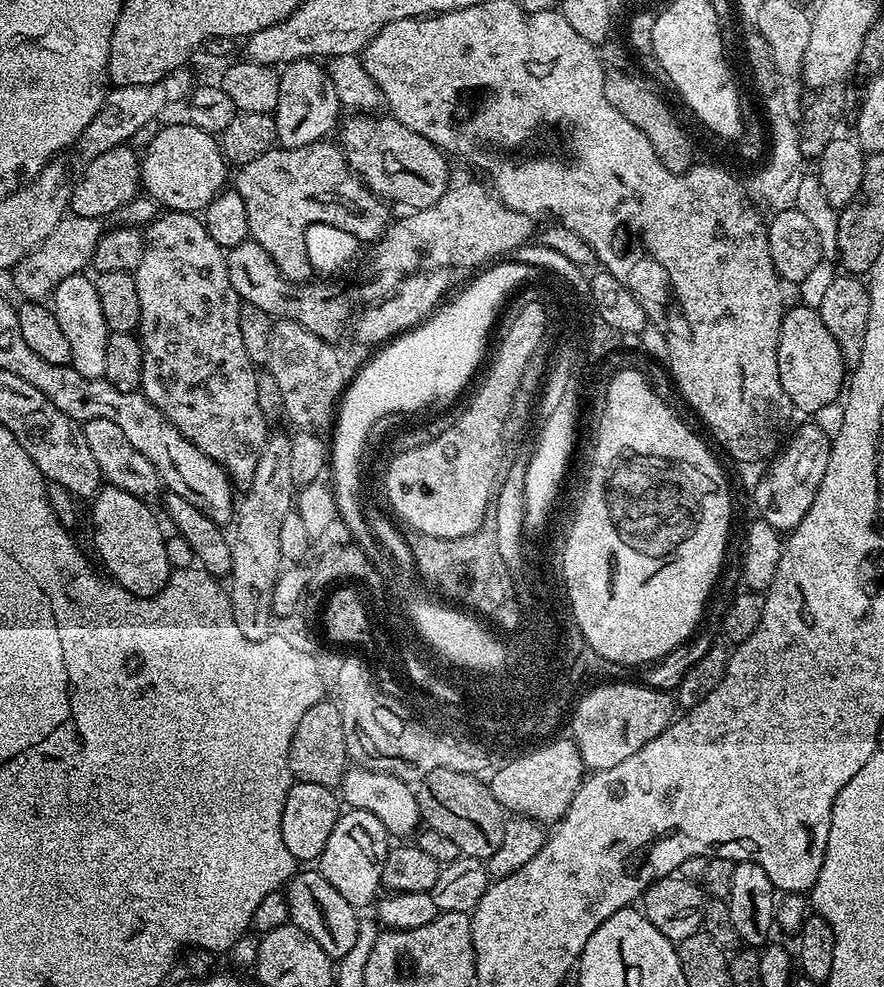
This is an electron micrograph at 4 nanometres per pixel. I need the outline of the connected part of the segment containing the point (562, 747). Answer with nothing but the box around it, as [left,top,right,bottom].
[490,740,586,822]

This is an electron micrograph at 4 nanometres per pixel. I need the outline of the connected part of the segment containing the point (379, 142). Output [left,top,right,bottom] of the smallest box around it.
[338,114,450,210]

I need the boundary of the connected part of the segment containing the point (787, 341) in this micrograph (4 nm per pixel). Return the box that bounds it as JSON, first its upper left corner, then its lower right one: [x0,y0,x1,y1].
[778,304,846,414]

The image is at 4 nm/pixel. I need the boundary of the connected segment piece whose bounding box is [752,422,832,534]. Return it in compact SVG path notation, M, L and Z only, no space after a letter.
M808 422L794 432L787 437L786 443L776 455L771 457L767 465L769 468L761 474L752 492L752 500L760 511L757 512L759 519L765 520L781 534L791 532L798 526L798 522L802 522L802 518L806 518L806 510L810 510L818 494L818 486L822 484L822 474L826 474L832 449L831 439L825 432L818 430L814 422Z

